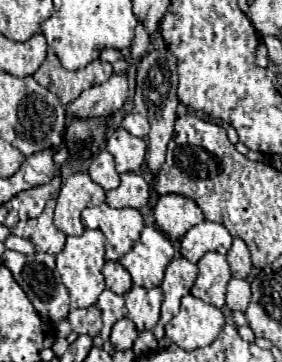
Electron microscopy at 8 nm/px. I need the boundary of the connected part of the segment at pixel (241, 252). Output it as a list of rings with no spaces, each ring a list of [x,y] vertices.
[[[234,239],[228,255],[228,265],[230,265],[230,271],[232,271],[232,277],[236,279],[246,279],[250,269],[252,269],[252,261],[250,261],[250,251],[246,247],[246,243],[242,239]]]

